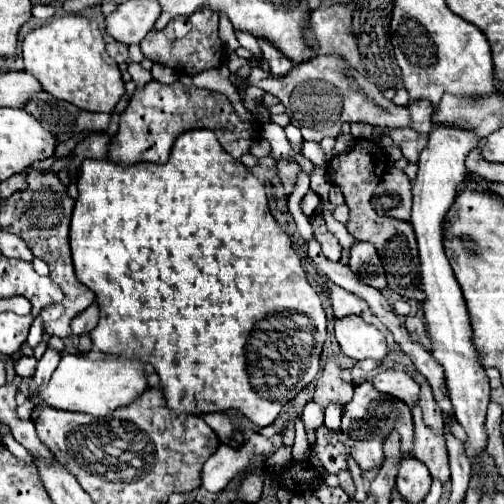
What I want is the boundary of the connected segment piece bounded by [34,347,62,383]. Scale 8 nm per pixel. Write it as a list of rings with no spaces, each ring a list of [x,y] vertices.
[[[48,347],[46,353],[42,355],[42,359],[38,361],[38,369],[36,369],[36,373],[34,373],[34,381],[38,381],[38,383],[46,383],[48,377],[50,377],[50,375],[54,373],[54,369],[58,367],[60,357],[62,357],[62,353],[58,353],[56,349]]]

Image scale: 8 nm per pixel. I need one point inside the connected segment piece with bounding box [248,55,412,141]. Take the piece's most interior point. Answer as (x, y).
(319, 95)

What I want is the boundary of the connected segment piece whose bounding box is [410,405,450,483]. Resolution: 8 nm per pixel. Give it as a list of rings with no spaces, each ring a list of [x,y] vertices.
[[[418,405],[412,407],[412,419],[414,419],[414,445],[412,445],[410,457],[428,465],[432,477],[440,479],[442,483],[450,481],[450,465],[448,465],[444,435],[434,433],[432,429],[426,429],[426,425],[422,423],[422,413]]]

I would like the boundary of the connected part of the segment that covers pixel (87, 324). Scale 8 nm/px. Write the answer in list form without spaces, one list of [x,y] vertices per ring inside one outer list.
[[[92,303],[84,313],[80,313],[76,317],[76,321],[72,323],[72,333],[74,335],[90,333],[98,325],[98,319],[100,319],[100,307],[98,307],[98,303]]]

